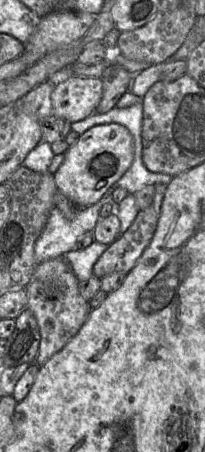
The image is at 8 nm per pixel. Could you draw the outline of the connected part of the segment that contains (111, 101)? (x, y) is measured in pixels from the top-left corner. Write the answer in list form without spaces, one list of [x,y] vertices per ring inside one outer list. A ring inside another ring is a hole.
[[[109,64],[102,76],[102,98],[96,107],[96,113],[106,113],[116,107],[118,100],[127,92],[131,74],[121,65]]]

